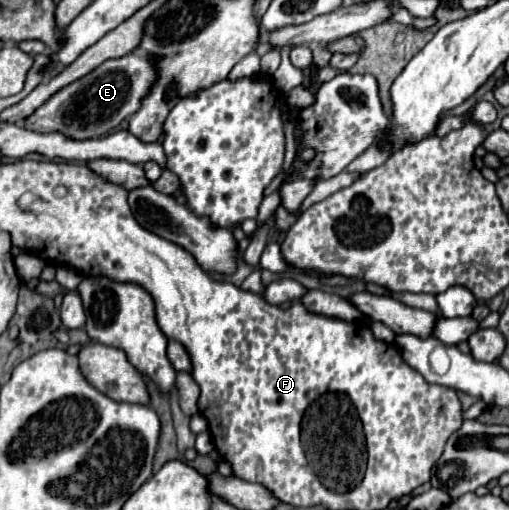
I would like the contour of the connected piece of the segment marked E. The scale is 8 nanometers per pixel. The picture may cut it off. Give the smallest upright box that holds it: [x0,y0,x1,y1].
[25,51,157,141]

